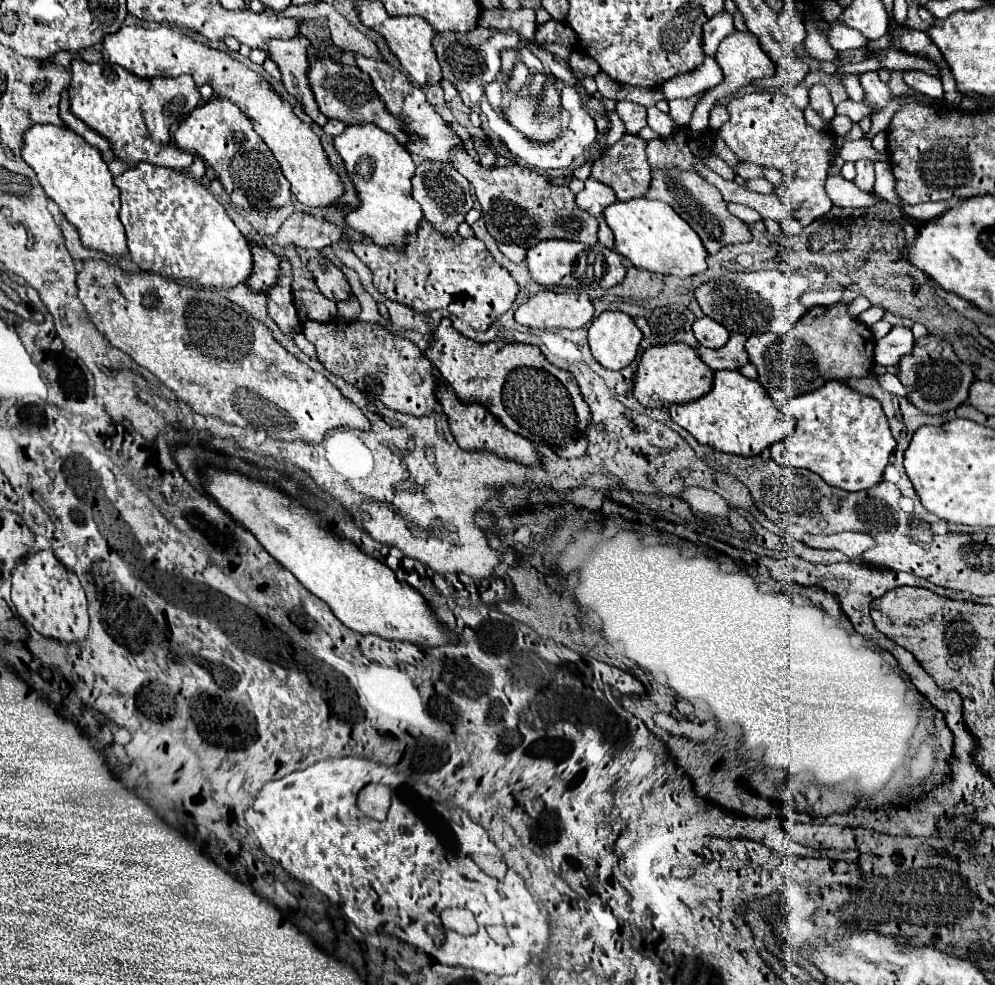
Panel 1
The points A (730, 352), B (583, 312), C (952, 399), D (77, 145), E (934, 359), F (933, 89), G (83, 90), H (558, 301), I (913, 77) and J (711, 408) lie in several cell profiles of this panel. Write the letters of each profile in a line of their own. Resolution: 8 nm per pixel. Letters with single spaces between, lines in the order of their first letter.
A
B H
C E
D
F I
G
J

